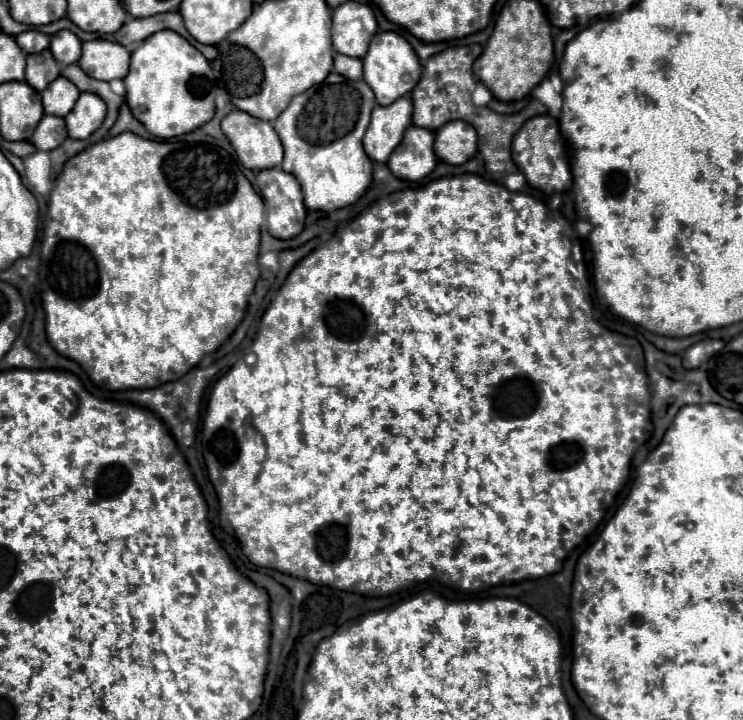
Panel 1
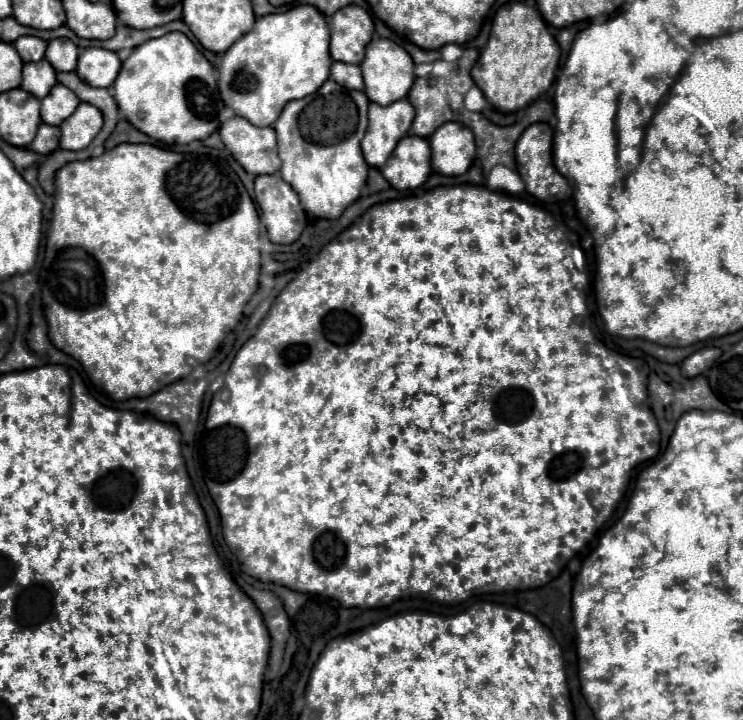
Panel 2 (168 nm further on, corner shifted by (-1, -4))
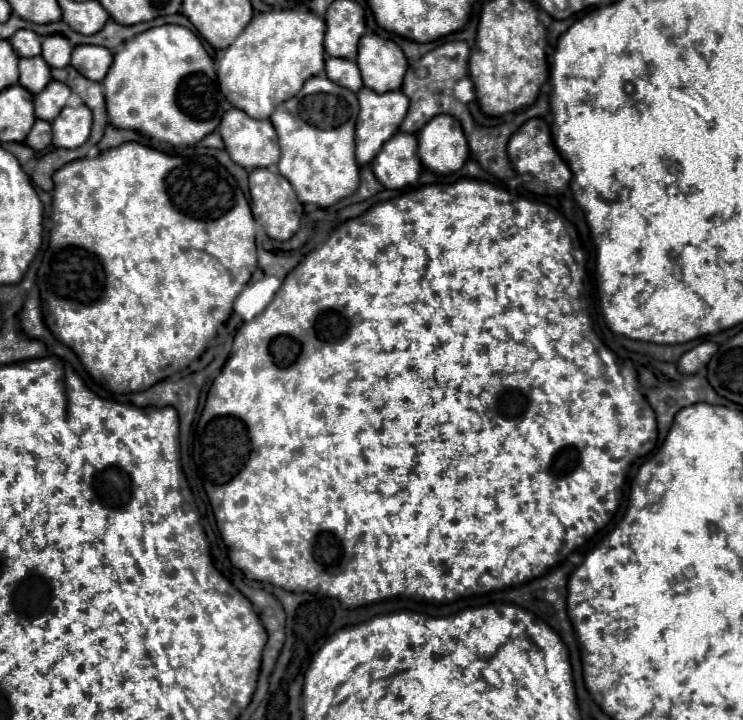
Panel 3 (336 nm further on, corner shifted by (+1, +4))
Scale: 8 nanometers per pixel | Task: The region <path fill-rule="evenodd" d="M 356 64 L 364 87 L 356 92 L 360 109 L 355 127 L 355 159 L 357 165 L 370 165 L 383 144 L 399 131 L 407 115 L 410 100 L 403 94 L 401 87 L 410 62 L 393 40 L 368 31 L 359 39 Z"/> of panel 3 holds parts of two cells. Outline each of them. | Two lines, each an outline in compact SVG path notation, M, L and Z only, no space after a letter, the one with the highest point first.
M368 31L359 39L356 64L364 87L384 94L401 89L410 62L393 40Z
M361 87L356 93L360 109L355 127L355 159L357 165L370 165L383 144L386 144L387 140L399 131L399 127L407 115L410 100L401 89L379 94L370 88Z

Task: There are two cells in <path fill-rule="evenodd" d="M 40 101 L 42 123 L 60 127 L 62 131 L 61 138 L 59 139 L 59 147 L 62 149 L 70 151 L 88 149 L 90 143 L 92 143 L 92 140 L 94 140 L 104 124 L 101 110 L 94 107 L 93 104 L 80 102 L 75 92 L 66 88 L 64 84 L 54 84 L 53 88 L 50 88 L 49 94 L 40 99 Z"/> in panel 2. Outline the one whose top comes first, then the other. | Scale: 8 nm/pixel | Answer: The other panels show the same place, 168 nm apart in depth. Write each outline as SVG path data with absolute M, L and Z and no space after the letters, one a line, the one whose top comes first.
M60 83L54 84L53 88L50 88L49 94L40 101L42 123L54 127L60 127L61 123L69 119L80 103L75 92Z
M80 102L72 116L60 124L62 132L59 147L70 151L88 149L103 124L104 119L99 108Z

